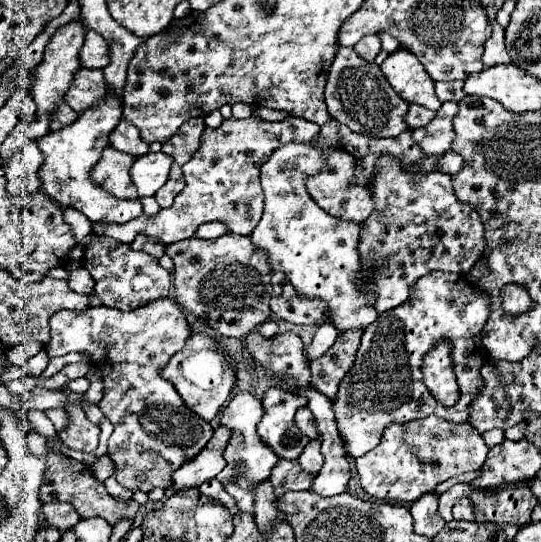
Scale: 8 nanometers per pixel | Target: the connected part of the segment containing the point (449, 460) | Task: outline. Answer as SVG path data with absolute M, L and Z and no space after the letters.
M431 415L413 423L393 423L385 427L381 443L373 451L355 459L355 463L359 483L371 497L407 505L433 491L441 481L481 469L487 451L489 447L483 437L469 423L449 423Z

